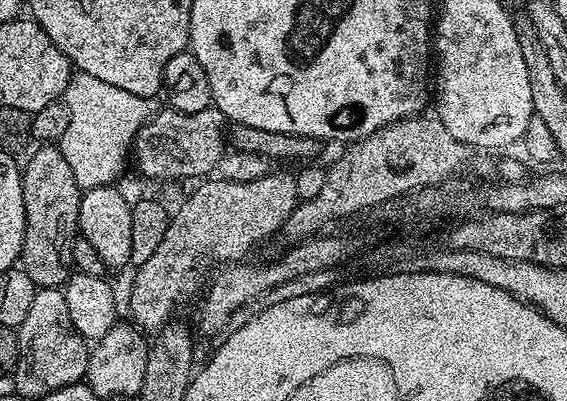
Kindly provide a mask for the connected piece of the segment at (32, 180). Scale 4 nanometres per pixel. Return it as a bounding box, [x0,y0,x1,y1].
[19,145,80,288]

